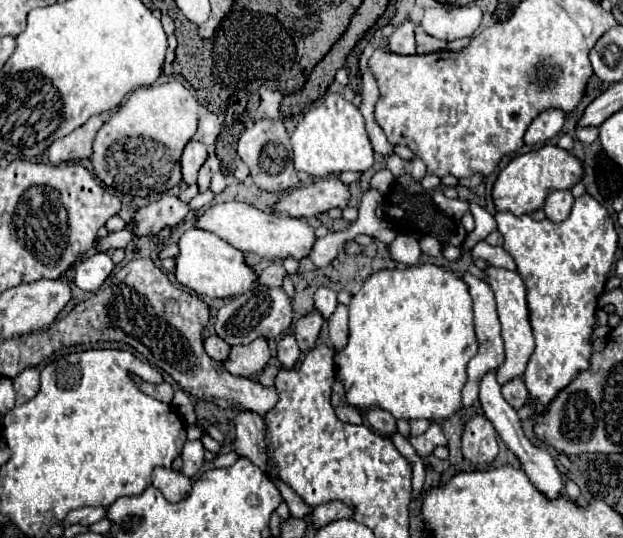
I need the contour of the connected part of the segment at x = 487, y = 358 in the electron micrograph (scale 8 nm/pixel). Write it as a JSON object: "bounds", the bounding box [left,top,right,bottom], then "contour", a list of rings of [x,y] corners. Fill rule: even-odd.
{"bounds":[462,272,504,408],"contour":[[[470,272],[464,274],[464,280],[470,286],[470,296],[474,300],[476,336],[480,340],[480,350],[478,350],[478,354],[468,364],[468,382],[466,382],[464,390],[462,390],[462,404],[464,404],[464,408],[470,408],[478,400],[480,378],[484,378],[484,374],[488,374],[488,370],[496,372],[504,364],[504,342],[502,342],[502,336],[500,336],[500,322],[498,322],[498,314],[496,314],[496,300],[494,300],[492,288],[484,280],[472,276]]]}

